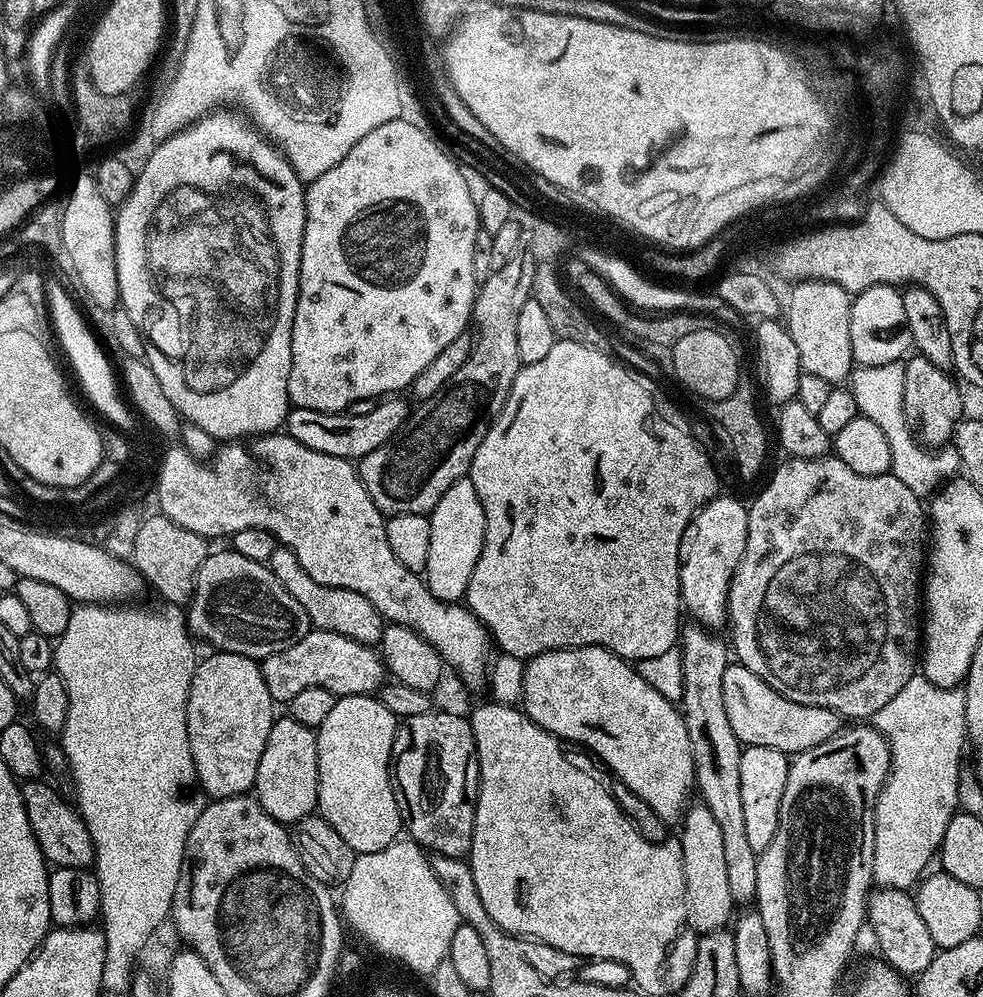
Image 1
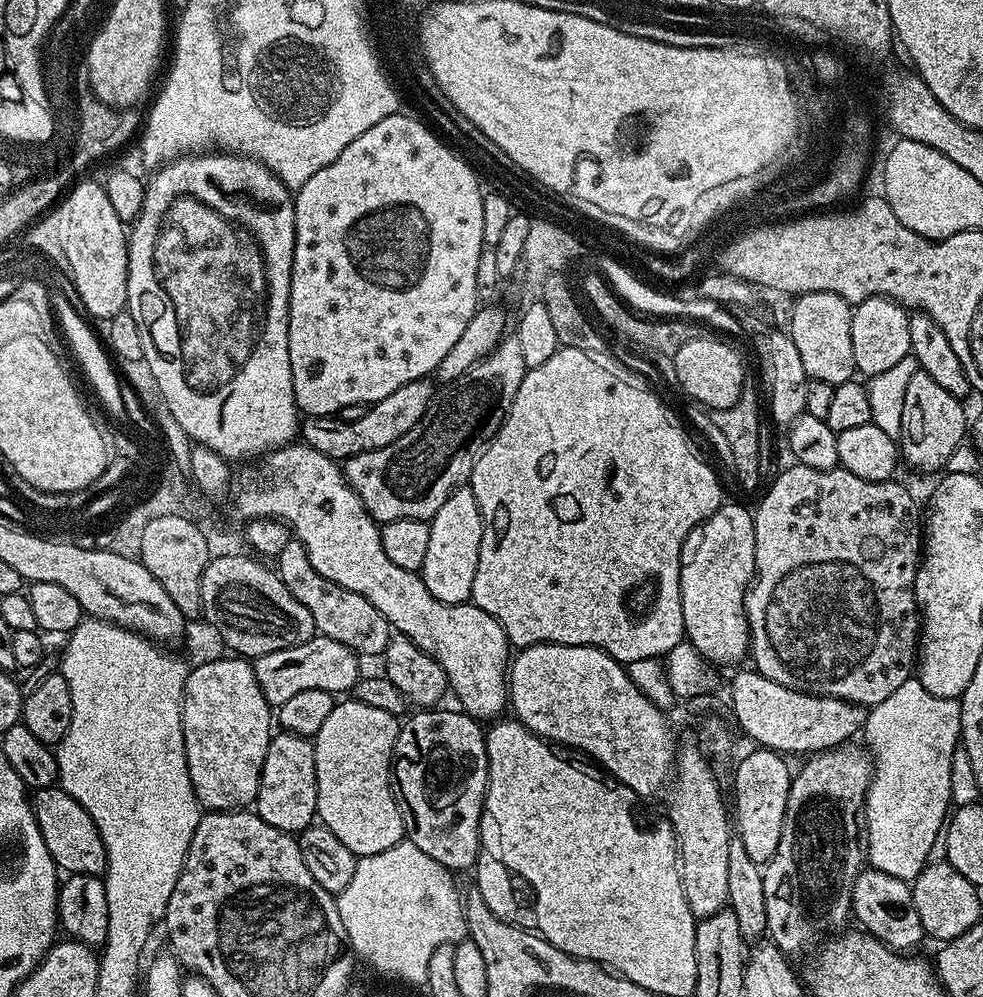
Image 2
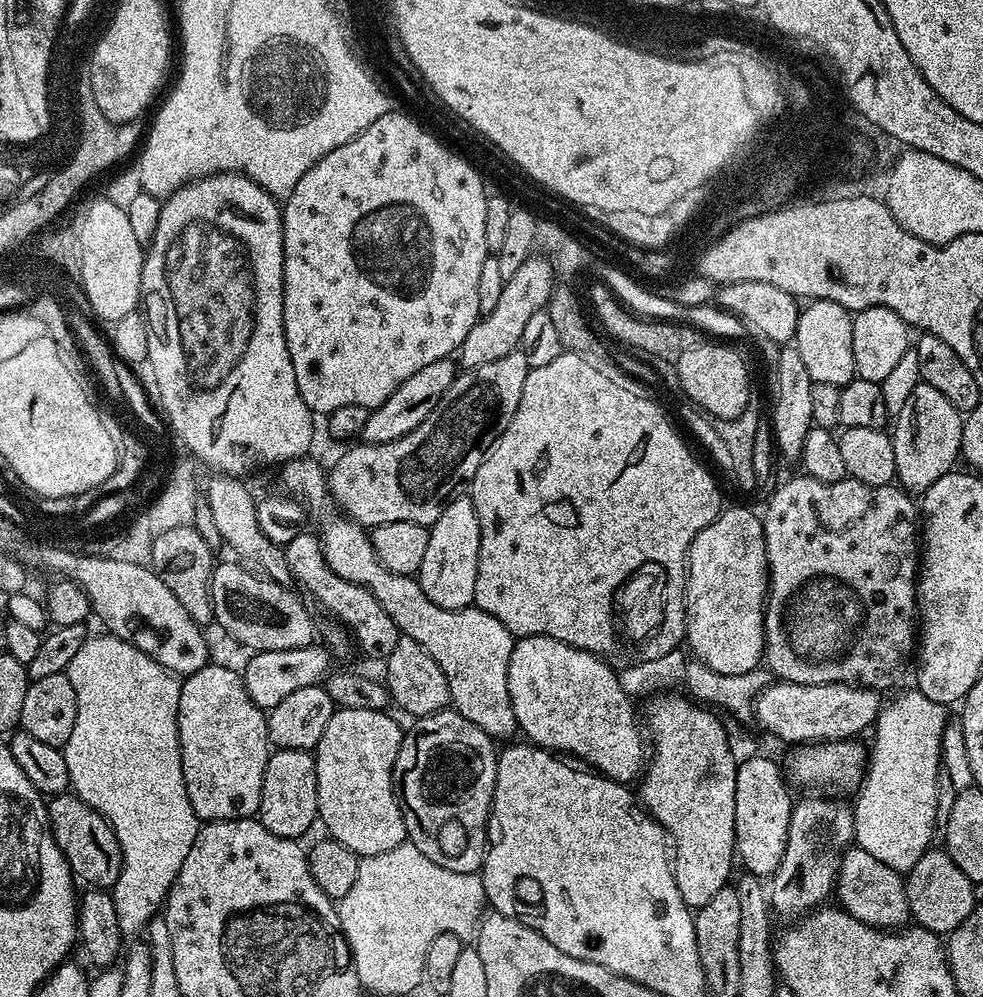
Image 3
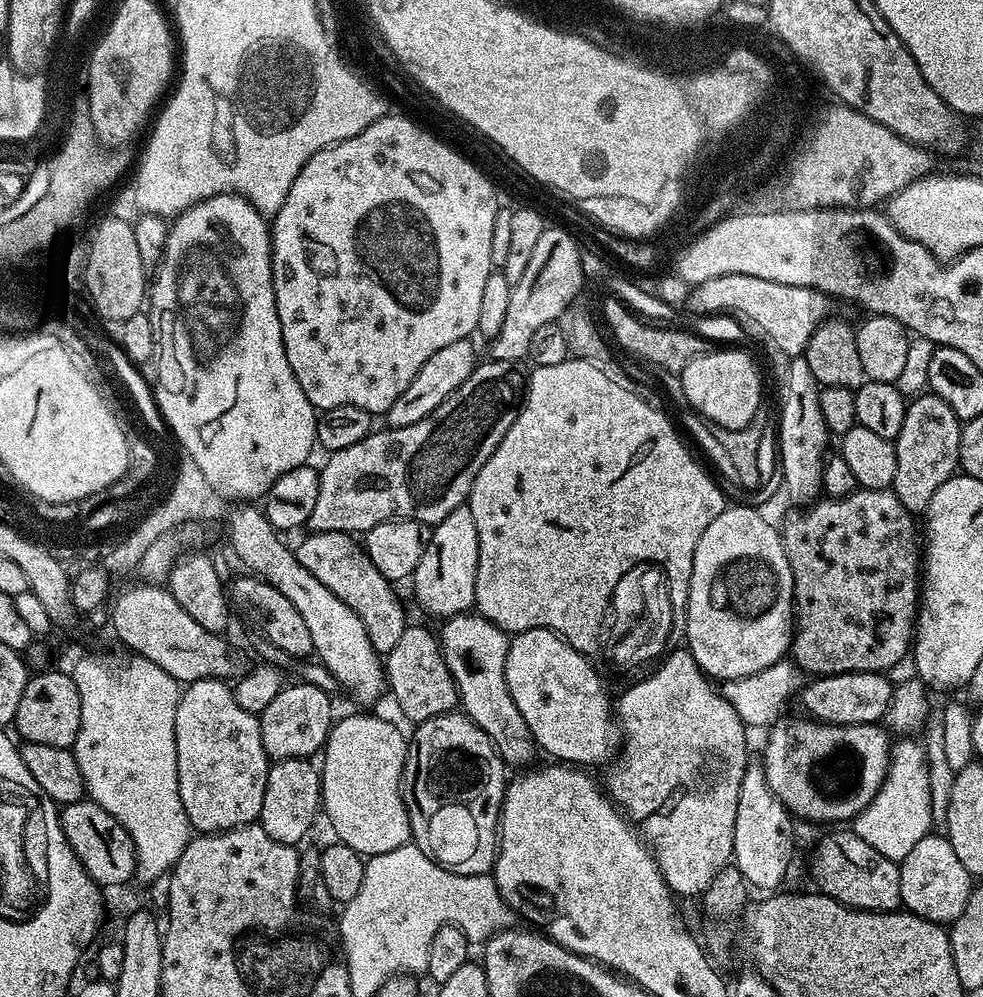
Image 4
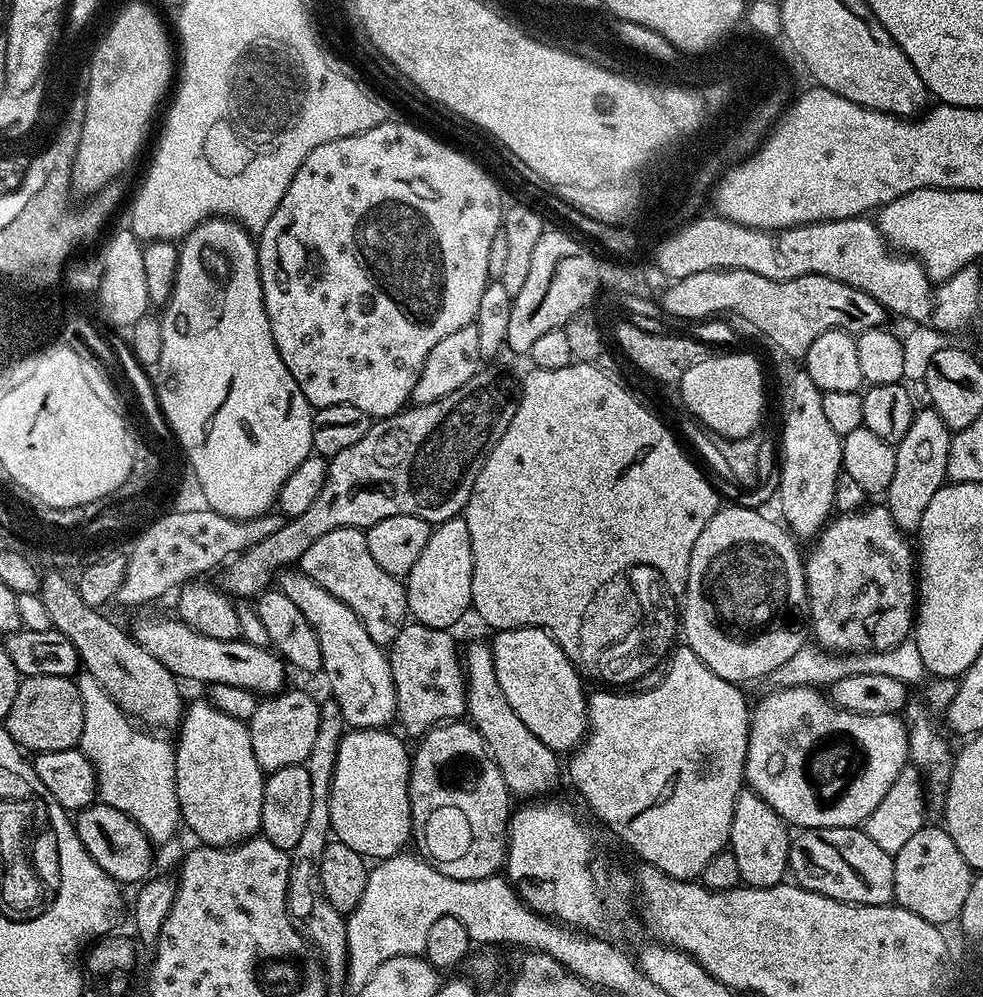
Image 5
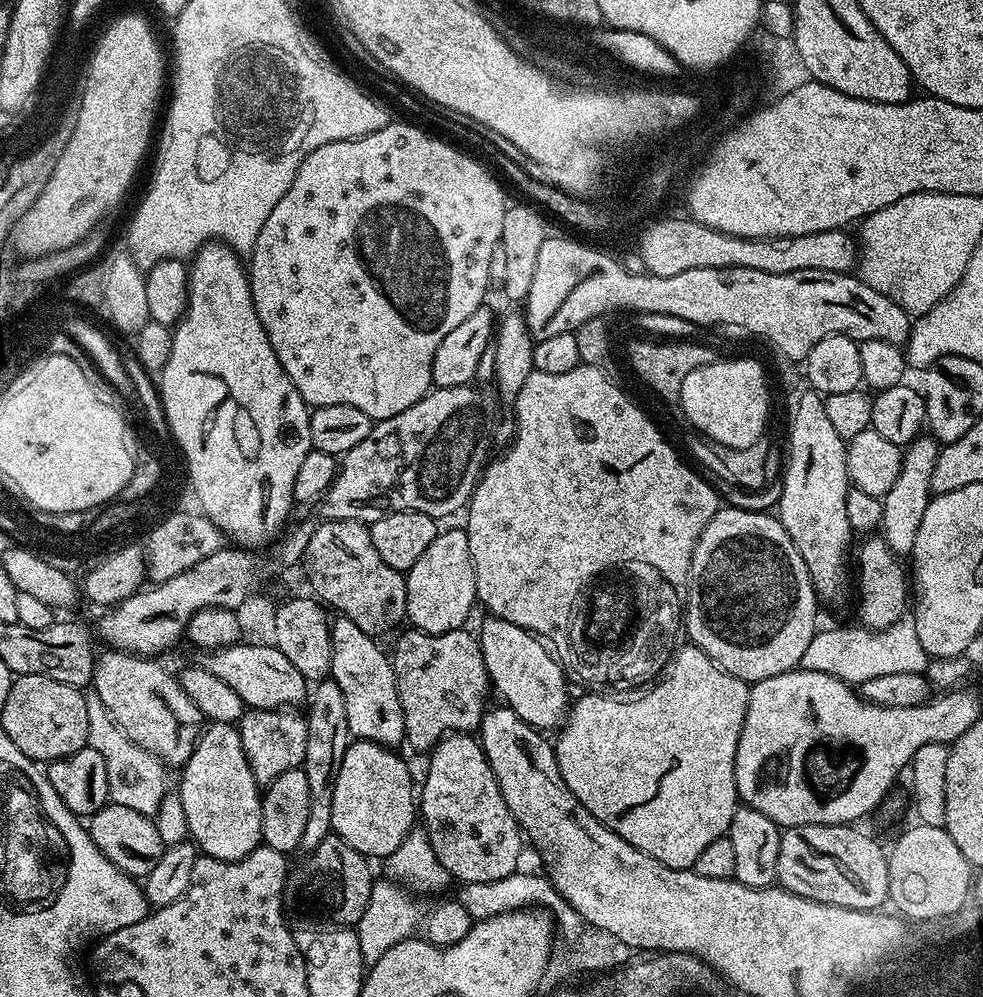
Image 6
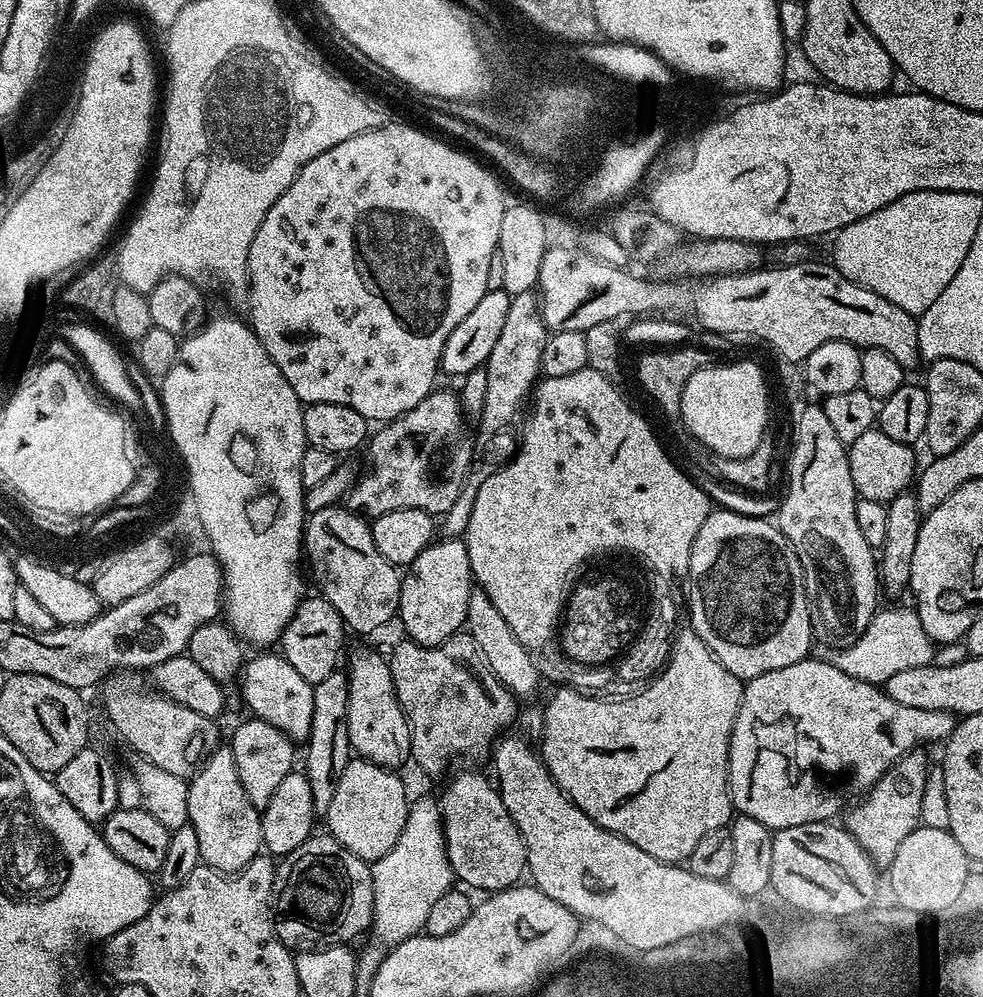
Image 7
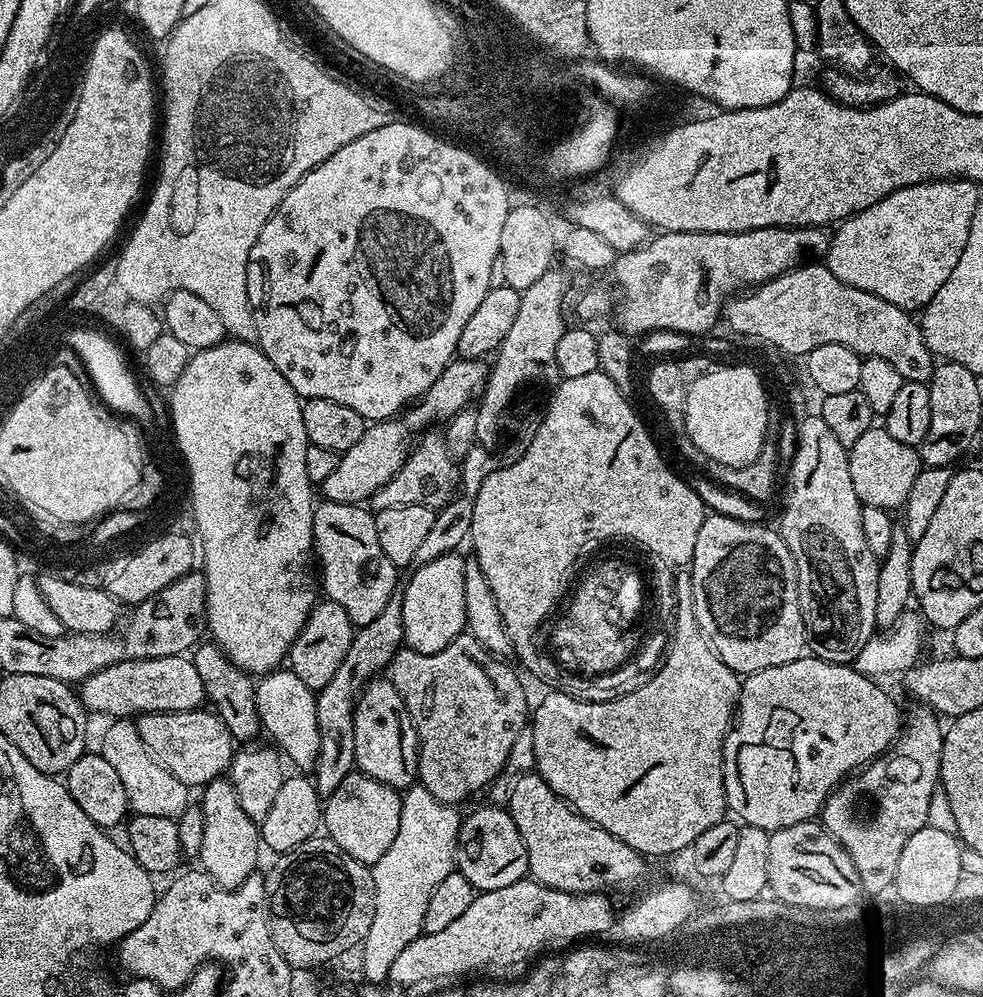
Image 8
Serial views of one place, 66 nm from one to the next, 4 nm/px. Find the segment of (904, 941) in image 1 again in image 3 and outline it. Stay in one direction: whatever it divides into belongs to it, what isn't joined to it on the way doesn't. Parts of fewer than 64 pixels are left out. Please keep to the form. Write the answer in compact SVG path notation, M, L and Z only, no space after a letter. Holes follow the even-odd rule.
M853 846L840 859L840 873L836 876L834 896L839 907L843 908L858 922L866 922L871 928L899 930L909 923L906 880L886 862L878 862L874 854L866 854L858 846Z

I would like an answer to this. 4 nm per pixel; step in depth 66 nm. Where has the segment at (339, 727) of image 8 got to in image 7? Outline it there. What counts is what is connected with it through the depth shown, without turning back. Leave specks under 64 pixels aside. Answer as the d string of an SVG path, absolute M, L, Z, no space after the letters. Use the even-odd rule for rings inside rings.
M337 670L330 678L322 678L312 690L314 694L314 718L310 722L310 734L306 747L302 752L302 771L310 782L310 791L314 794L314 810L317 817L327 817L330 801L334 798L334 790L338 790L338 778L342 778L342 770L346 770L348 761L353 755L350 734L346 726L348 713L348 677Z

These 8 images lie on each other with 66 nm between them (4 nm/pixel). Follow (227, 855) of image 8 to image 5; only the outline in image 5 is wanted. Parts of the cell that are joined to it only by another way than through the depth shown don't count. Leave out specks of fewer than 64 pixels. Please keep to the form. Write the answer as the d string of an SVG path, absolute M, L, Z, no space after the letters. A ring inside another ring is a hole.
M207 699L196 700L187 705L183 717L178 725L180 741L175 741L174 751L176 753L176 789L178 790L178 802L180 803L180 815L183 827L189 828L200 844L210 844L214 848L226 848L233 844L241 844L244 840L253 839L260 832L260 819L262 818L262 794L264 793L264 781L266 774L258 766L258 760L254 758L254 746L250 746L250 730L245 721L234 718L222 710L218 710Z

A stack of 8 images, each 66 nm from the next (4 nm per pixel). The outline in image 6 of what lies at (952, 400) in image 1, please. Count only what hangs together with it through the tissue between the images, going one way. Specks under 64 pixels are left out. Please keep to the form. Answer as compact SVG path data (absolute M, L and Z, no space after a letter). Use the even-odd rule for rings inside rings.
M921 434L903 449L904 461L898 472L898 478L894 478L894 486L890 486L888 493L882 498L882 522L879 531L882 533L886 546L890 546L893 552L901 558L911 557L914 541L918 539L918 529L922 523L922 514L926 514L926 506L933 498L933 490L930 486L930 477L934 474L934 464L938 462L938 454L941 445L935 436Z

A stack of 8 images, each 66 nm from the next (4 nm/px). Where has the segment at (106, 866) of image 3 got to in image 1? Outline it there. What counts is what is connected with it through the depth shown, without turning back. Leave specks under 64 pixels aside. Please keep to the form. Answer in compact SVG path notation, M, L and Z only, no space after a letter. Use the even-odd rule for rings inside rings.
M44 778L25 780L20 790L26 818L30 818L30 830L34 830L34 838L45 861L58 868L92 868L96 863L96 851L86 822L79 811L71 803L68 805L46 781Z

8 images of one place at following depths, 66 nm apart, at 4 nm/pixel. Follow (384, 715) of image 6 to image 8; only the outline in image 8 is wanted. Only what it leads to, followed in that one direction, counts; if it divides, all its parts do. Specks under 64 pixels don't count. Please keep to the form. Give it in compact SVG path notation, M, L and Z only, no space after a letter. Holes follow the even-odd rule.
M377 678L368 683L356 702L354 714L355 767L365 776L390 788L407 790L418 780L418 745L412 719L404 709L391 679Z

